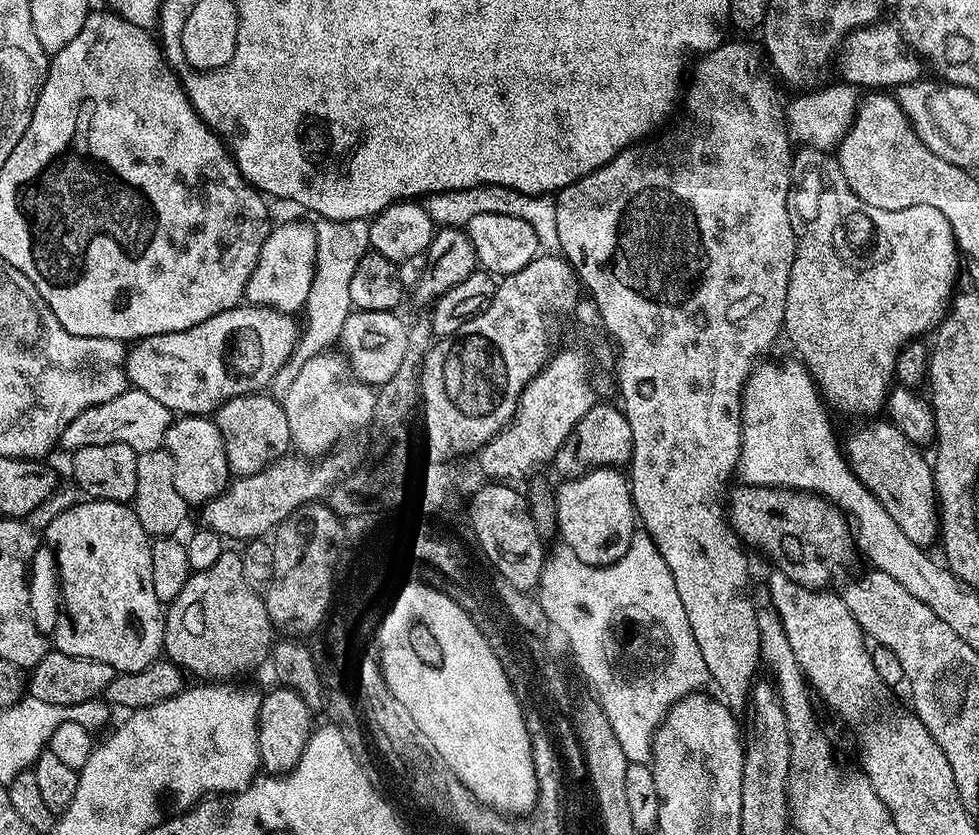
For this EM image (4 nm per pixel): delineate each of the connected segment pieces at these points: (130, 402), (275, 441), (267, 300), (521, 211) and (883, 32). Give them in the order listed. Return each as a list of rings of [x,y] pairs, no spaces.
[[[129,387],[118,398],[102,402],[93,408],[87,408],[71,420],[60,435],[59,443],[67,451],[73,452],[82,446],[124,444],[138,454],[158,449],[162,446],[162,437],[172,421],[172,413],[162,402],[154,402],[150,394]]]
[[[249,394],[225,400],[216,409],[214,419],[224,443],[228,471],[237,477],[266,467],[285,451],[284,443],[290,440],[281,401],[268,394]]]
[[[288,220],[269,231],[262,242],[258,260],[248,278],[246,300],[249,304],[258,304],[266,308],[276,308],[279,312],[299,313],[310,294],[312,279],[316,273],[316,229],[304,220]]]
[[[485,184],[478,188],[466,188],[462,192],[437,192],[429,195],[426,207],[430,218],[437,226],[464,226],[474,214],[497,212],[510,218],[522,218],[522,222],[530,222],[534,226],[534,234],[538,234],[541,249],[559,249],[558,226],[556,225],[556,201],[551,195],[527,196],[515,192],[513,188],[503,188],[500,184]]]
[[[875,22],[856,28],[849,33],[838,56],[838,64],[844,71],[843,79],[864,90],[895,90],[902,84],[921,79],[922,60],[910,47],[895,23]]]

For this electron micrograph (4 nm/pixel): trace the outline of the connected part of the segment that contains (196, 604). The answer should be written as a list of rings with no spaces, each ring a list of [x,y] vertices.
[[[221,551],[220,557],[201,572],[192,572],[181,592],[167,605],[164,616],[163,655],[183,669],[189,677],[200,676],[204,682],[228,682],[232,676],[248,672],[260,659],[265,659],[270,648],[270,621],[264,609],[261,593],[249,584],[243,574],[243,562],[239,551]]]

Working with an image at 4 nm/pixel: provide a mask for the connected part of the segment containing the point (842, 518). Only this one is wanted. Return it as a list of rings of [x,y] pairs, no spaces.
[[[741,483],[741,488],[733,487],[730,492],[730,523],[745,545],[757,544],[777,563],[781,571],[792,580],[797,580],[807,588],[827,589],[832,575],[844,564],[844,559],[854,552],[854,529],[845,513],[814,492],[802,492],[785,486]]]

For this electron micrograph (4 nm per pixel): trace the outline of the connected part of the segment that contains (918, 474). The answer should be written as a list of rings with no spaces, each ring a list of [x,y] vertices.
[[[880,418],[858,425],[847,434],[846,438],[844,437],[842,447],[845,455],[855,475],[878,497],[886,512],[890,514],[890,518],[898,522],[902,534],[906,534],[906,538],[910,538],[910,542],[914,542],[919,548],[931,549],[931,544],[935,545],[940,535],[940,507],[936,505],[933,465],[928,456],[926,458],[920,453],[923,452],[921,445],[910,442],[910,438],[906,438],[906,434],[902,434],[902,430],[898,430],[896,424],[886,418],[876,419]]]

